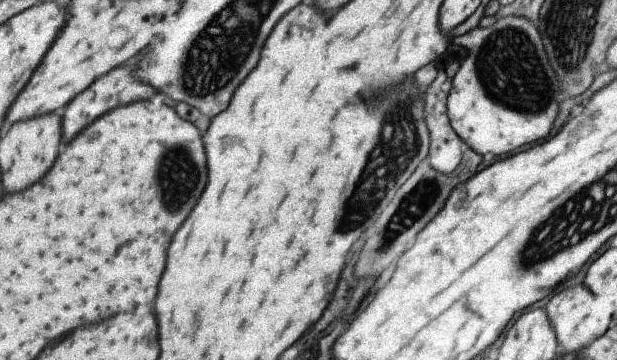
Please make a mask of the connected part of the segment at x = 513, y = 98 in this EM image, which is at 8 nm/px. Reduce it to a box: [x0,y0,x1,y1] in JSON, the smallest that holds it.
[445,16,560,156]

